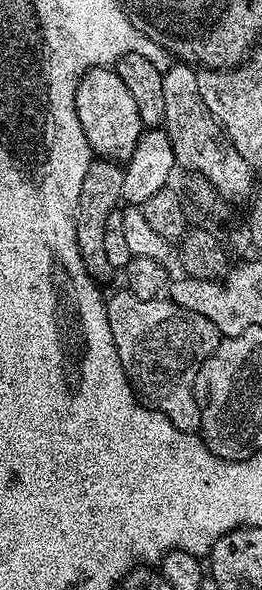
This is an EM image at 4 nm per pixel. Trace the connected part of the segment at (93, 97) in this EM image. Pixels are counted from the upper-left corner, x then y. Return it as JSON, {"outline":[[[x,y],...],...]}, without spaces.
{"outline":[[[112,68],[89,70],[80,79],[74,104],[78,112],[78,124],[82,124],[82,132],[93,155],[100,160],[127,163],[146,127],[138,116],[138,108],[130,97],[130,91],[126,84],[122,84],[122,76],[118,76]]]}

